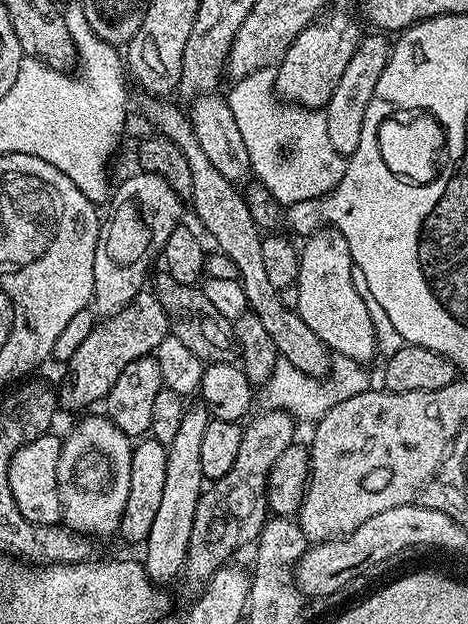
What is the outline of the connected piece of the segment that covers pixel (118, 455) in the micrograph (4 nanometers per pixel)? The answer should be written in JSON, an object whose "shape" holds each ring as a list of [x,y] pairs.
{"shape":[[[105,416],[99,418],[86,418],[70,435],[65,435],[62,443],[62,451],[60,452],[60,464],[56,466],[56,480],[58,481],[58,491],[60,492],[60,500],[62,501],[62,522],[75,534],[84,534],[91,539],[99,540],[98,538],[106,538],[109,534],[112,536],[118,534],[118,525],[122,519],[124,512],[124,504],[128,504],[128,488],[132,485],[132,452],[134,446],[132,439],[124,432],[120,432],[120,428],[116,428],[116,424],[112,424],[112,420]]]}

